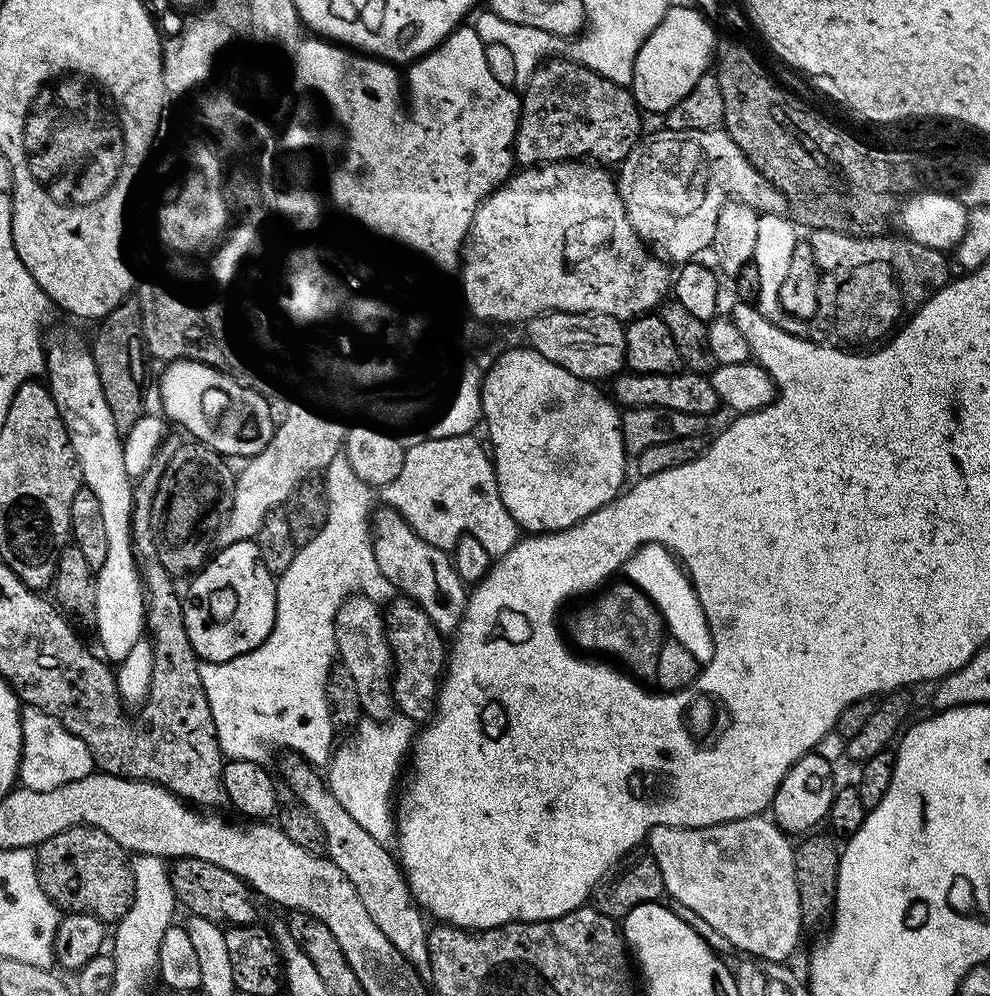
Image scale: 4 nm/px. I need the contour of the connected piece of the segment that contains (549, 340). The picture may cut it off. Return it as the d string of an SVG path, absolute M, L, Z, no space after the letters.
M546 312L532 317L526 328L527 343L531 348L542 354L542 358L550 358L550 362L570 370L570 374L583 380L601 382L607 376L615 377L625 367L625 325L613 316L597 312Z

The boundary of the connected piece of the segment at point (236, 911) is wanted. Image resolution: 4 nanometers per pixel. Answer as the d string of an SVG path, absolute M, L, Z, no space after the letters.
M186 856L177 859L170 871L177 901L183 907L185 904L191 915L215 920L221 926L257 923L256 908L248 901L250 889L247 883L230 874L230 870L222 870L222 866L214 866L214 862L202 862L198 858Z

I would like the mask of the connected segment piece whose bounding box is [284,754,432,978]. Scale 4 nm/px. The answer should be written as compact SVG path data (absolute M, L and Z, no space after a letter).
M292 754L287 757L284 764L284 780L288 788L297 796L295 798L306 810L318 820L318 824L325 834L324 848L329 860L350 878L354 890L358 890L358 898L362 898L362 906L374 918L378 930L394 942L394 946L407 960L412 963L417 974L422 978L431 977L432 971L428 965L428 934L429 929L424 928L426 916L414 903L411 888L398 863L397 857L387 851L385 845L374 838L374 834L368 833L358 821L342 807L342 802L334 798L334 794L328 789L325 777L320 776L315 767L299 756Z

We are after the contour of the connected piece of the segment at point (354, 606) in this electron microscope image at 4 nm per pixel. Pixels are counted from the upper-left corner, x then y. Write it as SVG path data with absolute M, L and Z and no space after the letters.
M353 594L344 601L336 615L336 654L339 663L344 664L346 670L350 670L350 678L354 678L354 690L358 690L361 713L374 720L387 721L394 712L394 665L392 651L388 645L386 620L379 603L359 594Z

